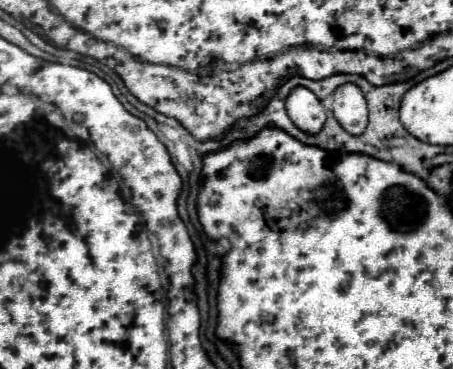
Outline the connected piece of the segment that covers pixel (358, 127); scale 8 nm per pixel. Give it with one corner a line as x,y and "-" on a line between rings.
346,83
334,91
332,113
350,135
362,135
368,125
366,99
352,83

